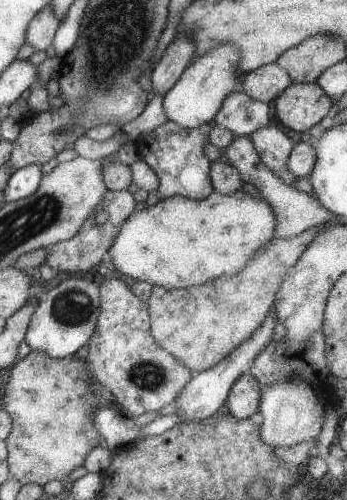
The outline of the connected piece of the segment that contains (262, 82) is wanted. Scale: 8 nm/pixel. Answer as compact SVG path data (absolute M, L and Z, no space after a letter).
M264 64L243 76L239 90L254 101L268 103L291 83L290 75L279 65Z

